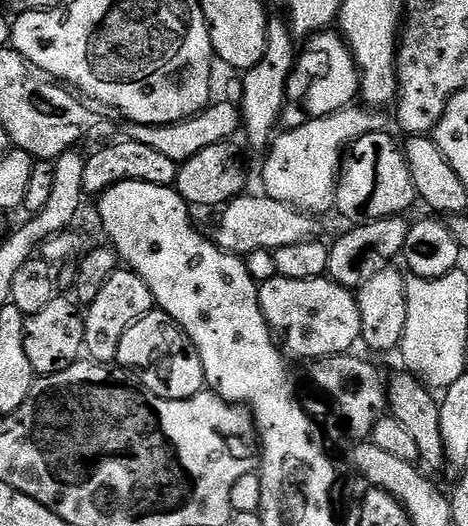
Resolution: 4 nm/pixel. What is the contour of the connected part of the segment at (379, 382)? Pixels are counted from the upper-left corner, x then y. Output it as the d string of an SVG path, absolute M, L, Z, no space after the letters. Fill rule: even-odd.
M353 353L336 354L333 358L323 358L317 363L314 370L314 382L334 401L336 409L342 413L344 421L350 425L350 430L355 434L355 439L366 440L373 435L376 424L388 414L388 378L382 375L370 362L362 358L353 358Z

